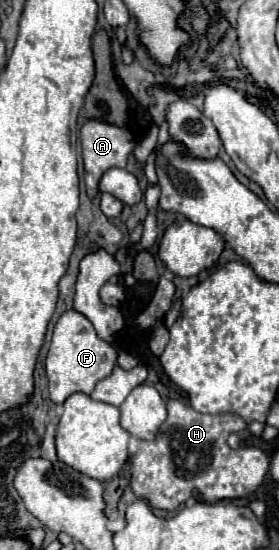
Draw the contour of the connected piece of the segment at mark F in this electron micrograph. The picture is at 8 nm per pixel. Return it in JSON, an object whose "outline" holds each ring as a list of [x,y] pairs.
{"outline":[[[74,310],[62,314],[60,320],[56,322],[52,344],[46,356],[46,372],[50,380],[50,386],[48,386],[50,400],[54,404],[64,404],[64,400],[70,394],[76,394],[76,392],[90,394],[98,380],[112,374],[116,364],[118,364],[118,348],[100,340],[94,334],[94,326],[88,322],[86,316]]]}

